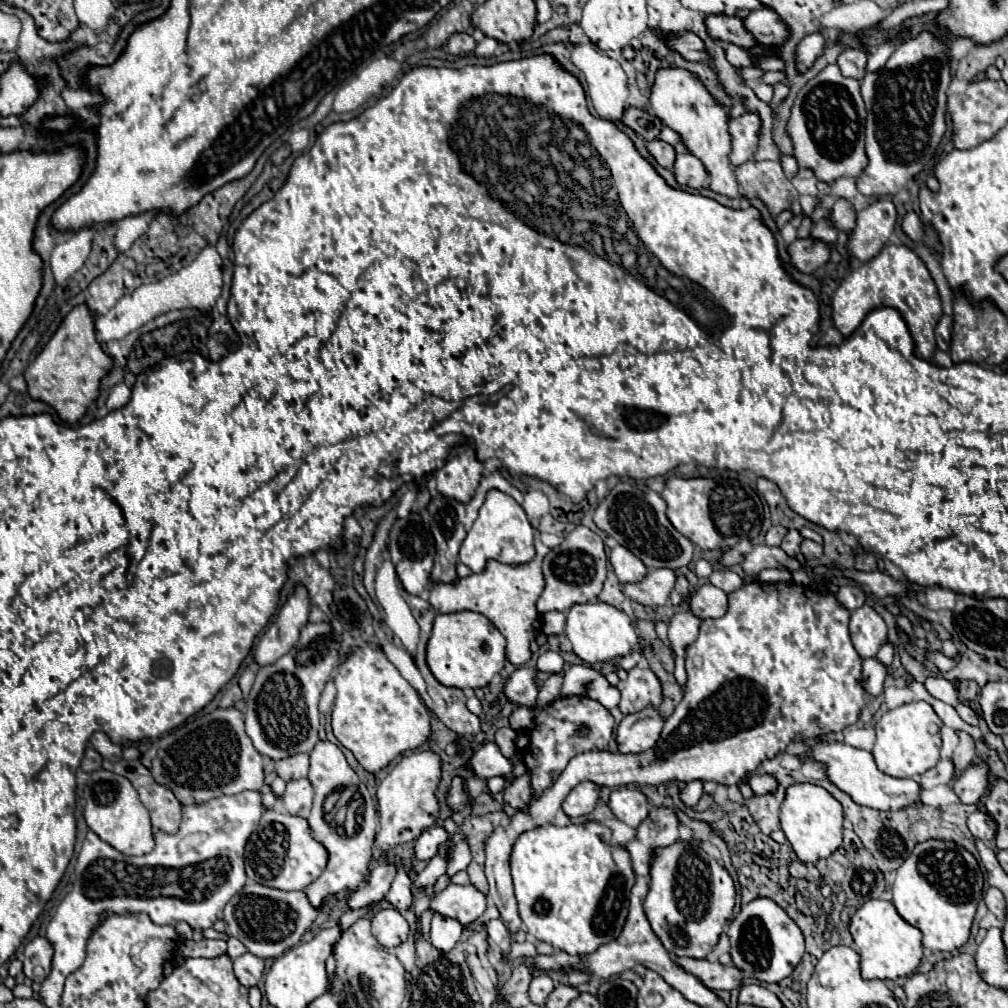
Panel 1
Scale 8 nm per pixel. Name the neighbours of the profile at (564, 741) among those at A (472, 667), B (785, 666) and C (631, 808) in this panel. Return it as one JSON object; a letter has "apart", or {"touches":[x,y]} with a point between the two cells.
{"A":"apart","B":{"touches":[567,765]},"C":"apart"}

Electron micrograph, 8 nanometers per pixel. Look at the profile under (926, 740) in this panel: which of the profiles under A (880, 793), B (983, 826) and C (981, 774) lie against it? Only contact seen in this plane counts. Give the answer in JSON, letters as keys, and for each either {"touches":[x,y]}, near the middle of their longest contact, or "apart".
{"A":{"touches":[887,773]},"B":"apart","C":"apart"}

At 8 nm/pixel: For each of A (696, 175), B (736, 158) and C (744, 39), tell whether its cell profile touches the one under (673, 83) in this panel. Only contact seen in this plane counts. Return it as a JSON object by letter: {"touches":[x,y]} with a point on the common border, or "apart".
{"A":{"touches":[701,163]},"B":{"touches":[730,144]},"C":"apart"}

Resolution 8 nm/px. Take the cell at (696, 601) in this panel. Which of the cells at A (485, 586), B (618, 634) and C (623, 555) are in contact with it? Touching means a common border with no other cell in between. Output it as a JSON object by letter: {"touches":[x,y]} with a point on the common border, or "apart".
{"A":"apart","B":"apart","C":"apart"}

